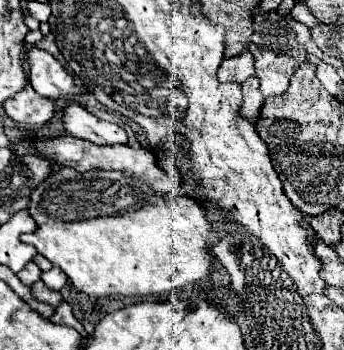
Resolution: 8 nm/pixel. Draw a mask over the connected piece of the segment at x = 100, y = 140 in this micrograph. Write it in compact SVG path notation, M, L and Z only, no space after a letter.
M70 104L64 112L64 128L82 140L88 140L96 146L110 146L110 144L126 144L128 136L126 132L112 122L104 122L84 110L80 104Z

